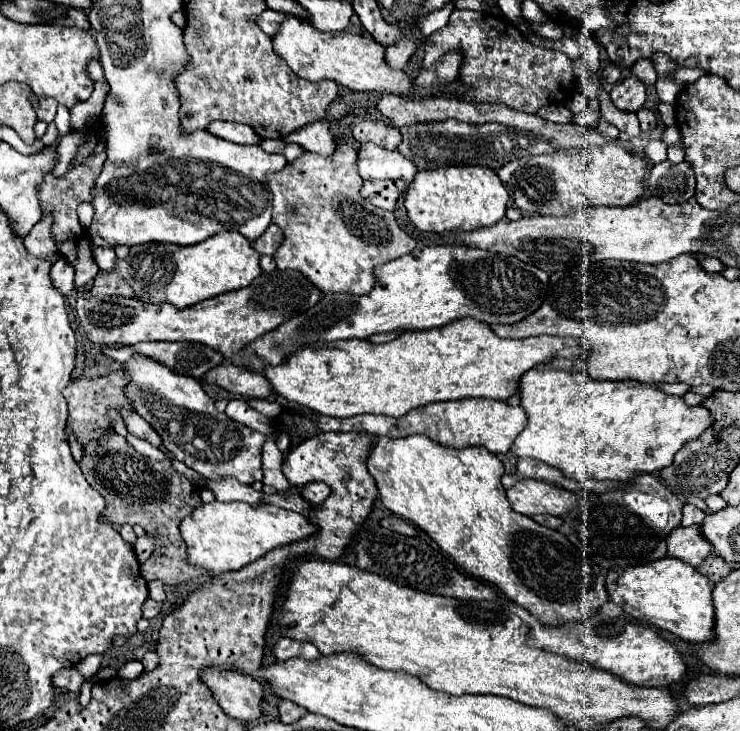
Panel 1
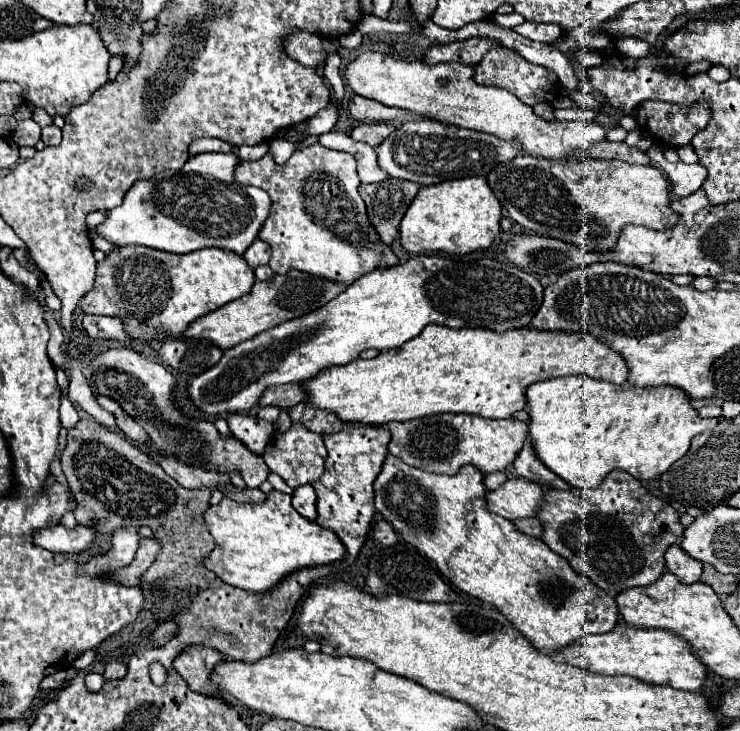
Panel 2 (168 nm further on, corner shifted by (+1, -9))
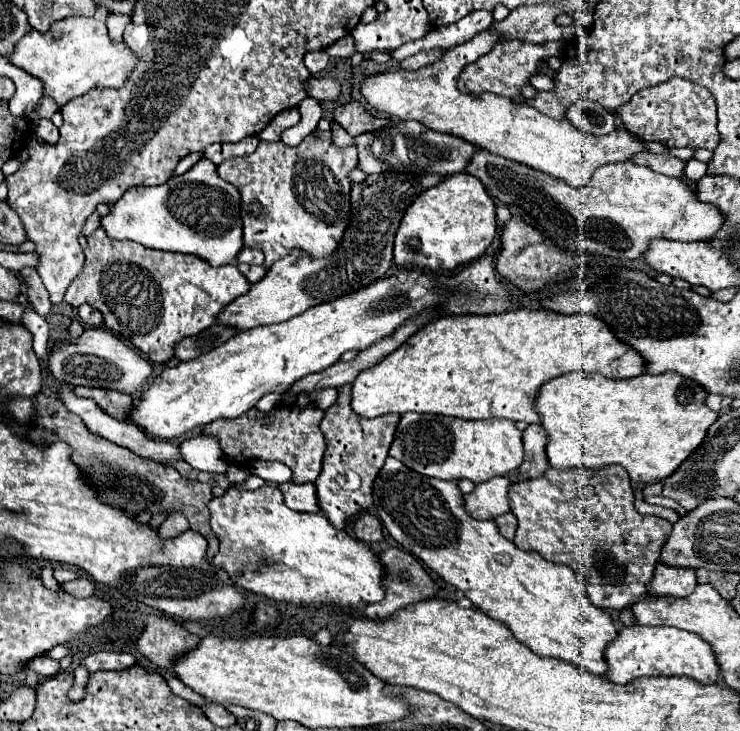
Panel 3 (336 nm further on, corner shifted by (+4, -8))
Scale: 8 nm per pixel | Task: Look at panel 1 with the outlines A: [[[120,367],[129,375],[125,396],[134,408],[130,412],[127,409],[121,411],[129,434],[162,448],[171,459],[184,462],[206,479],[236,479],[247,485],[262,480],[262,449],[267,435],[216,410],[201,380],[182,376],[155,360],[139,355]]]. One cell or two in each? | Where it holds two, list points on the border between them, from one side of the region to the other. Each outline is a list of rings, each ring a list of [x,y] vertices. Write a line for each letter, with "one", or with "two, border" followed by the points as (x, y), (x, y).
A: two, border (134, 411), (143, 417), (159, 434), (162, 440), (162, 447)

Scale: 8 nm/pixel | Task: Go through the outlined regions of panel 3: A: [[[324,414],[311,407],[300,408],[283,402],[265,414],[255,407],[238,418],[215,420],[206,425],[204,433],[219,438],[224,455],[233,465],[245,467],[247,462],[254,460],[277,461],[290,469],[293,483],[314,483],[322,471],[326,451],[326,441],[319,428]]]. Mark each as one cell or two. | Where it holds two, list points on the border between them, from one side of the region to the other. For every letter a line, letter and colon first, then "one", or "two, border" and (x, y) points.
A: one

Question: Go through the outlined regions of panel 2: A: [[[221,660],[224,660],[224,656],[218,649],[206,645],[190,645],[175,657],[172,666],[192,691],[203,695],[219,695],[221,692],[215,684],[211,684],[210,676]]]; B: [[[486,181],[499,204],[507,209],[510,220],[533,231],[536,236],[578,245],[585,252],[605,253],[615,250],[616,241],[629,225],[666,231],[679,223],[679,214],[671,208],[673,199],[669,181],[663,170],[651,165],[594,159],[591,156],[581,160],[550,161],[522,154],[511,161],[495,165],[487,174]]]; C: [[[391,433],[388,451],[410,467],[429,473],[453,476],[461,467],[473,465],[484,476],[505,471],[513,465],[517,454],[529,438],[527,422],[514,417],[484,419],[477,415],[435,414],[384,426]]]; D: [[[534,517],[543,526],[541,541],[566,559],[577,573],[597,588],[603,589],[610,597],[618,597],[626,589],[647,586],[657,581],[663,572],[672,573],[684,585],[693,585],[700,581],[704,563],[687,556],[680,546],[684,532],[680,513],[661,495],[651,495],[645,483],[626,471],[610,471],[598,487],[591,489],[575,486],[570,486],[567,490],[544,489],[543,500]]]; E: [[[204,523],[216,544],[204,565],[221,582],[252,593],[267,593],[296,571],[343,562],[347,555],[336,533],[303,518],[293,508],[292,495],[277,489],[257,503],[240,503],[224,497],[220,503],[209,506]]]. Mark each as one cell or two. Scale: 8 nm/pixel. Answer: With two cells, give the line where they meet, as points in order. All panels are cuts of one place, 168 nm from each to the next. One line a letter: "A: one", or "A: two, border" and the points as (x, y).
A: one
B: one
C: one
D: two, border (679, 544), (673, 544), (663, 555), (666, 571)
E: one

